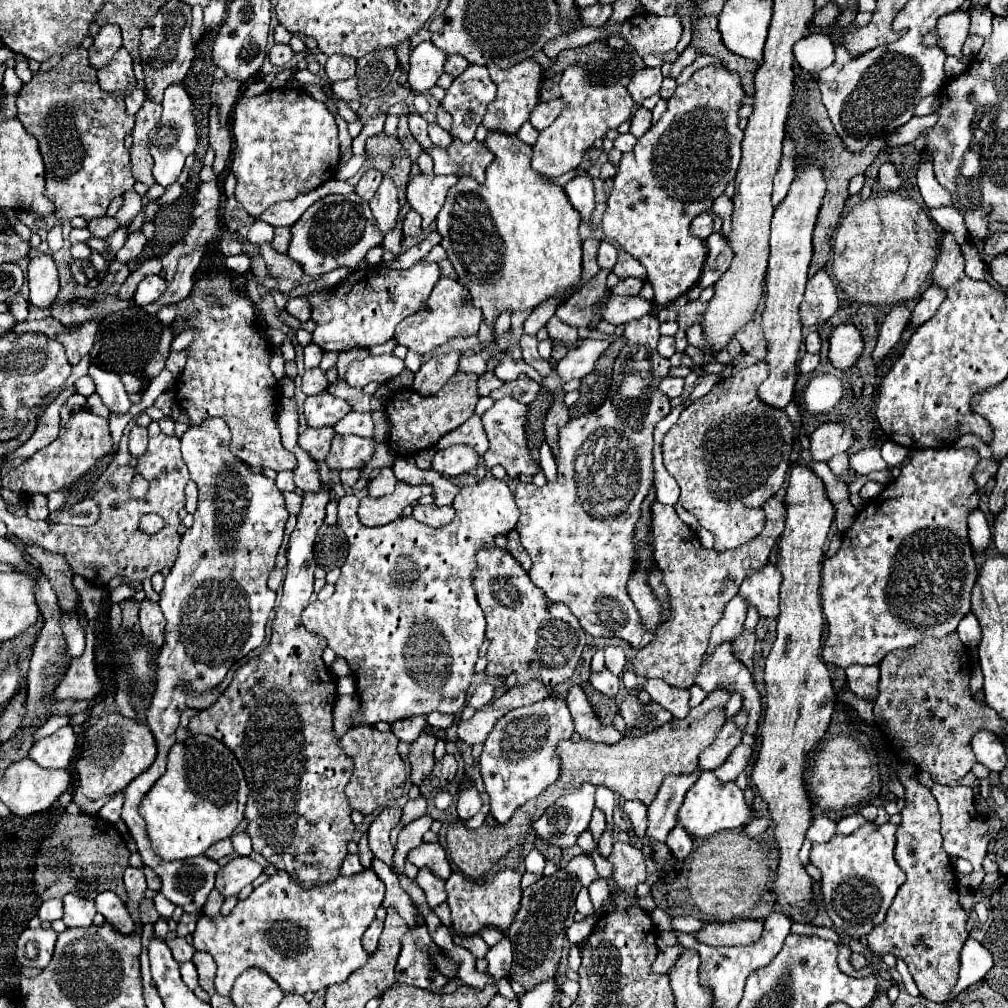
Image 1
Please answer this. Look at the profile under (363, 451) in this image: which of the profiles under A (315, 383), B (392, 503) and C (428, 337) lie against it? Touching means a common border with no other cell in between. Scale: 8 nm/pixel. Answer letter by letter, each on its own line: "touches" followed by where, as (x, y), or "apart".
A: apart
B: apart
C: apart

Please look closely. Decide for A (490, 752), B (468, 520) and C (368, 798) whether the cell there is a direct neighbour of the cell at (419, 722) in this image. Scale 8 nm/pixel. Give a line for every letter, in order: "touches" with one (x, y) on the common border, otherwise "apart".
A: apart
B: touches (407, 717)
C: touches (395, 735)

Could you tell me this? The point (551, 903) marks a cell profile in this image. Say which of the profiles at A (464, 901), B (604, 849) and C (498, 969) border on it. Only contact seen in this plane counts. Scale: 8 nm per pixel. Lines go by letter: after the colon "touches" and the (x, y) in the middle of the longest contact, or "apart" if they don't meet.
A: touches (516, 911)
B: apart
C: touches (512, 953)

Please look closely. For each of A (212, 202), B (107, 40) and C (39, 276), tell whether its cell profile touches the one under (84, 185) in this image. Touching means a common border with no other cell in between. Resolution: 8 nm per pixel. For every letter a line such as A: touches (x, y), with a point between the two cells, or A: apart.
A: apart
B: touches (89, 61)
C: apart

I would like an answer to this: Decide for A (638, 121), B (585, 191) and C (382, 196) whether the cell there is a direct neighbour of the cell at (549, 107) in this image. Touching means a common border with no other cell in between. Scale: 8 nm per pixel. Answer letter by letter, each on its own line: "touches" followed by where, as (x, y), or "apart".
A: apart
B: apart
C: apart

